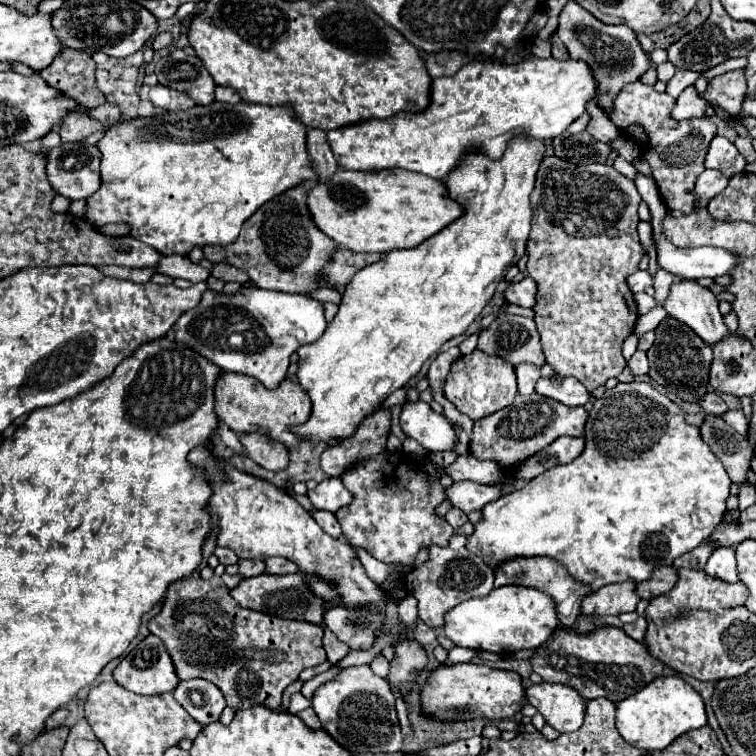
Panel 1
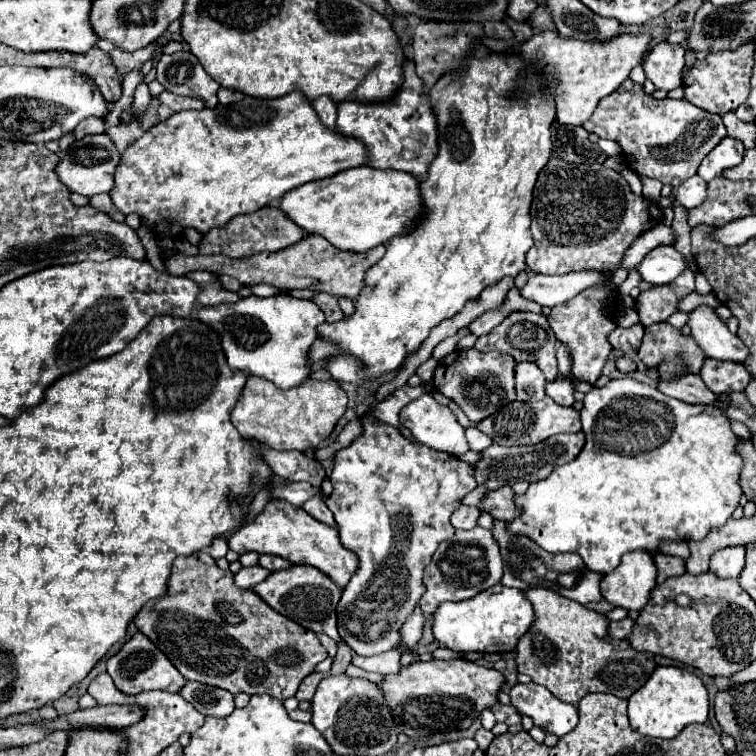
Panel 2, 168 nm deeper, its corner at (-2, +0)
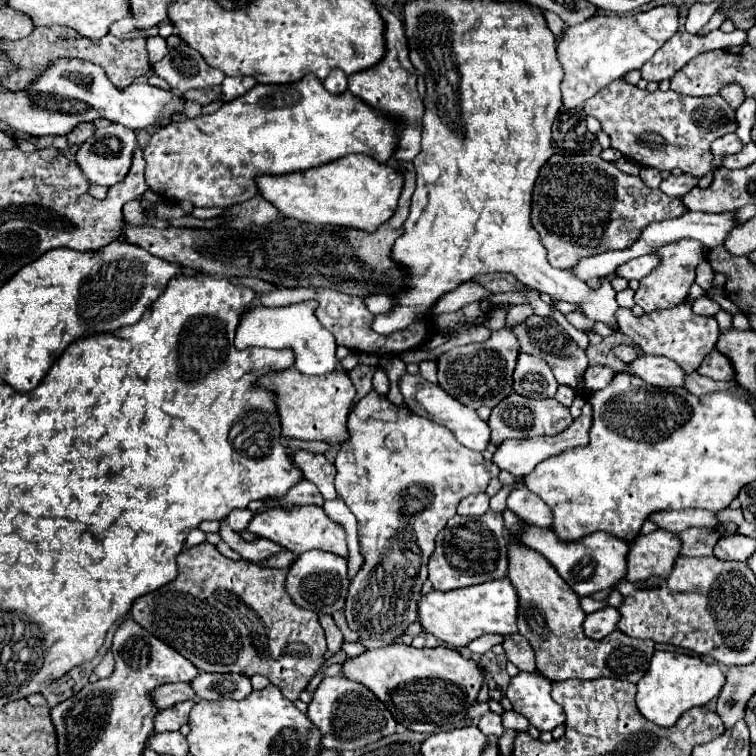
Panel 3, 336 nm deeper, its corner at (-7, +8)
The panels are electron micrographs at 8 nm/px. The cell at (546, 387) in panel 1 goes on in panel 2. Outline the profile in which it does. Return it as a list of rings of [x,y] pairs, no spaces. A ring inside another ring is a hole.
[[[555,377],[553,381],[547,381],[545,385],[545,393],[559,405],[563,407],[571,407],[575,403],[575,385],[569,377]]]

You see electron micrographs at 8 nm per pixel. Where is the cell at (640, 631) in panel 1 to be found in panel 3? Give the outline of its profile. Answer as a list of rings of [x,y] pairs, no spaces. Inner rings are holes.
[[[604,607],[600,611],[594,611],[584,619],[584,635],[588,635],[590,639],[604,639],[608,633],[616,629],[618,621],[620,613],[614,607]]]

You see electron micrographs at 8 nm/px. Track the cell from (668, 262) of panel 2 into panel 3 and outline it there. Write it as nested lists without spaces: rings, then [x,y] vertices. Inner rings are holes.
[[[644,255],[640,259],[632,259],[628,263],[624,263],[624,267],[620,267],[620,271],[616,271],[618,277],[630,281],[630,279],[642,279],[644,275],[648,275],[656,265],[658,265],[658,257],[656,255]]]

